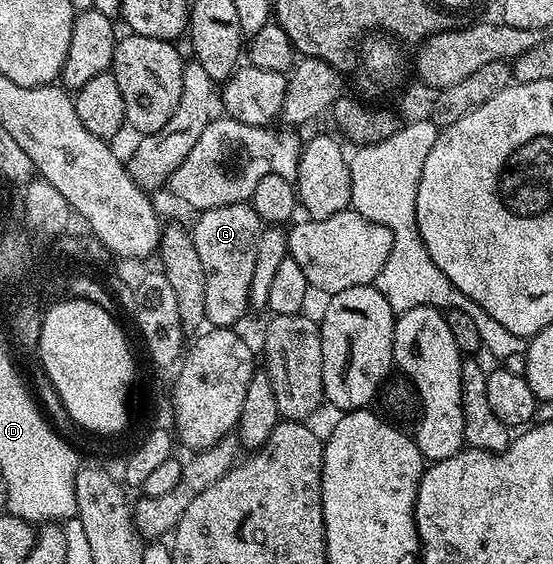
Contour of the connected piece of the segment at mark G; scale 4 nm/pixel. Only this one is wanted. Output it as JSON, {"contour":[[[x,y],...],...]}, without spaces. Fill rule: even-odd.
{"contour":[[[240,202],[223,208],[211,208],[196,215],[197,223],[191,226],[195,252],[203,264],[205,277],[205,321],[213,328],[233,328],[250,309],[249,285],[255,272],[257,237],[263,223],[252,205]]]}

